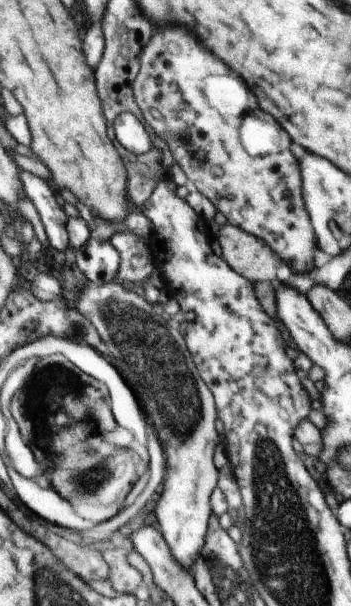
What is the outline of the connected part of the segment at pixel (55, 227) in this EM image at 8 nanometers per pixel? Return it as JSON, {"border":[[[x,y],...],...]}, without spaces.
{"border":[[[20,170],[24,191],[38,210],[49,245],[57,251],[65,251],[71,247],[67,225],[69,209],[61,209],[61,205],[57,203],[55,189],[51,189],[51,185],[45,179],[29,171]]]}

